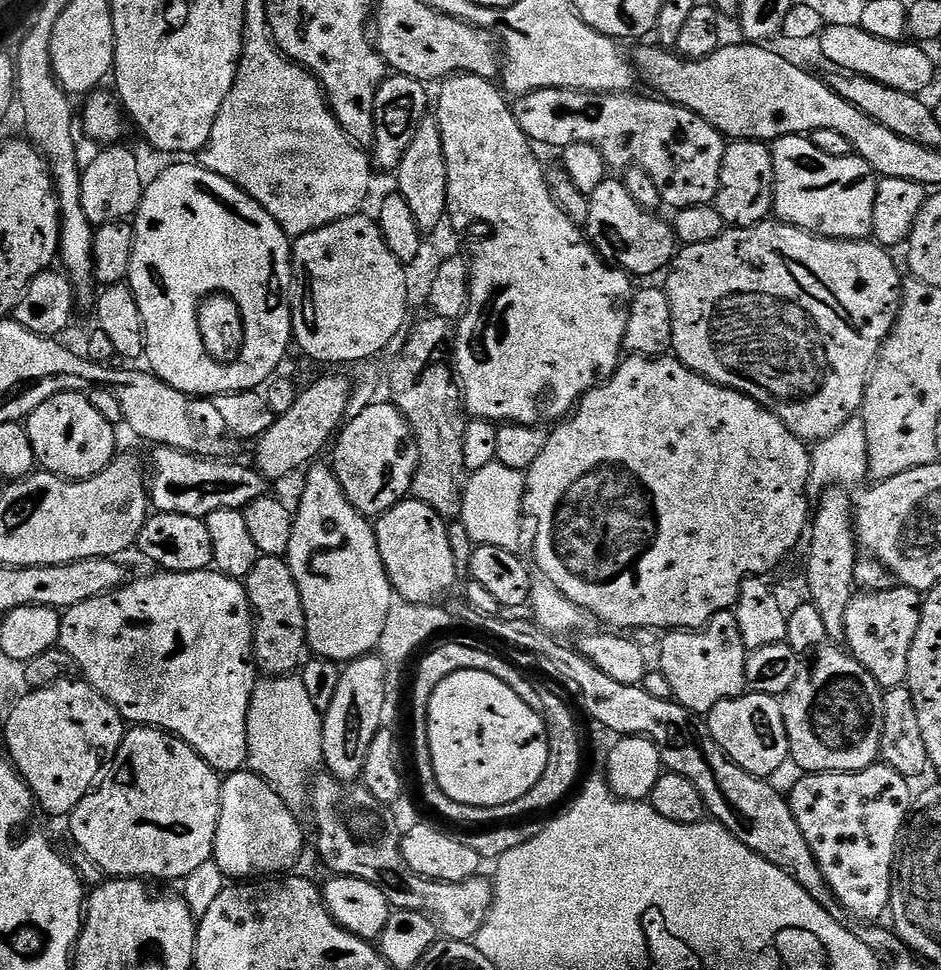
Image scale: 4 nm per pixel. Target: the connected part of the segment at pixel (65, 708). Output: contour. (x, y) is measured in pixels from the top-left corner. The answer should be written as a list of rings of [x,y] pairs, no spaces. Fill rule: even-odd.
[[[83,678],[59,680],[45,688],[29,690],[7,712],[8,721],[4,724],[7,759],[20,771],[20,777],[28,783],[33,801],[39,807],[41,804],[52,816],[67,817],[76,809],[78,802],[82,802],[82,798],[92,791],[106,765],[115,760],[116,752],[124,740],[126,722],[116,707]]]

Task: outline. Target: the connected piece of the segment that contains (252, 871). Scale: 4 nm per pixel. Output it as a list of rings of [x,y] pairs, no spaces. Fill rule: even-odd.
[[[251,770],[229,773],[221,783],[220,814],[215,832],[213,859],[225,877],[242,880],[257,876],[274,876],[289,871],[301,856],[304,832],[296,820],[295,812],[261,776]]]

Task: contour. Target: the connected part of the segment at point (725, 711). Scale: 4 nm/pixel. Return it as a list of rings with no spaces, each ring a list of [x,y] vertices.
[[[749,691],[745,695],[735,696],[733,700],[723,700],[718,702],[718,706],[714,706],[712,712],[707,713],[706,723],[714,742],[718,742],[718,746],[722,746],[724,753],[738,766],[742,766],[742,770],[746,770],[750,774],[772,778],[784,763],[786,765],[789,763],[788,735],[782,718],[780,700],[775,696]]]

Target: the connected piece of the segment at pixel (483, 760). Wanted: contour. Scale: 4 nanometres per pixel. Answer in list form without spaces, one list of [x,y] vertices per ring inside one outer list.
[[[458,670],[438,682],[429,702],[428,724],[434,774],[454,802],[506,806],[532,790],[546,770],[548,730],[544,718],[490,672]]]

